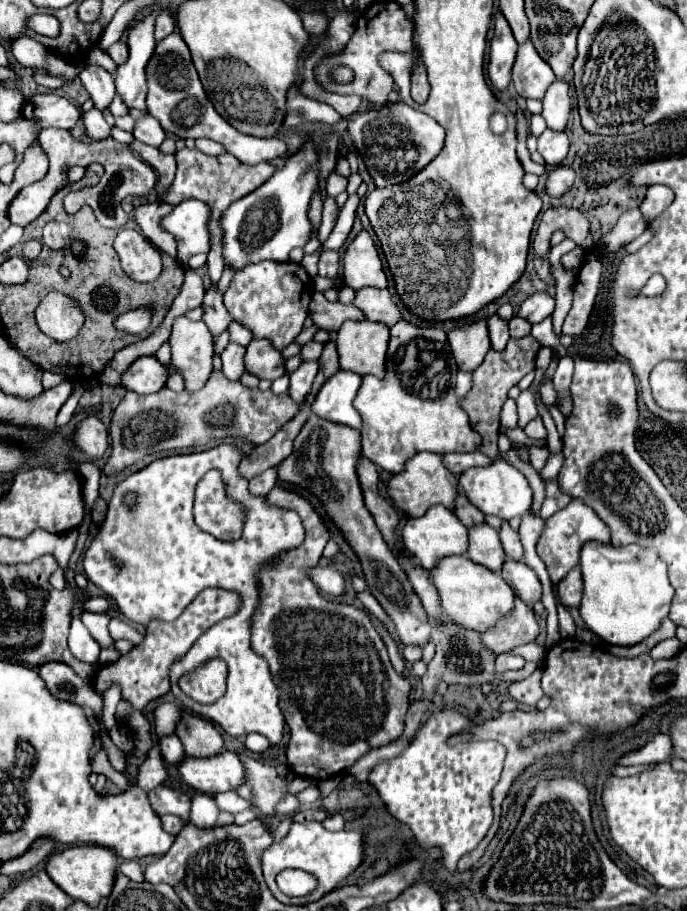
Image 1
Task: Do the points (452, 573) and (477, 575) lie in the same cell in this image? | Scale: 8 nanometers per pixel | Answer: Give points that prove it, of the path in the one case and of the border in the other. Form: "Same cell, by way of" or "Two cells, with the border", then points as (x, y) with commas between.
Same cell, by way of (464, 578)

